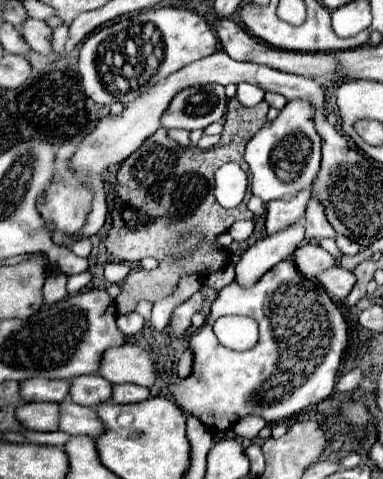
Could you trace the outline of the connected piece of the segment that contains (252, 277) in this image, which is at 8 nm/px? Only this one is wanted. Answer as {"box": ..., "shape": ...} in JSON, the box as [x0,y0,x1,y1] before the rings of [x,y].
{"box":[235,226,303,288],"shape":[[[289,226],[289,230],[281,230],[281,234],[273,234],[273,238],[255,242],[241,254],[241,260],[235,264],[235,282],[245,288],[253,286],[277,262],[293,256],[303,238],[303,226]]]}

